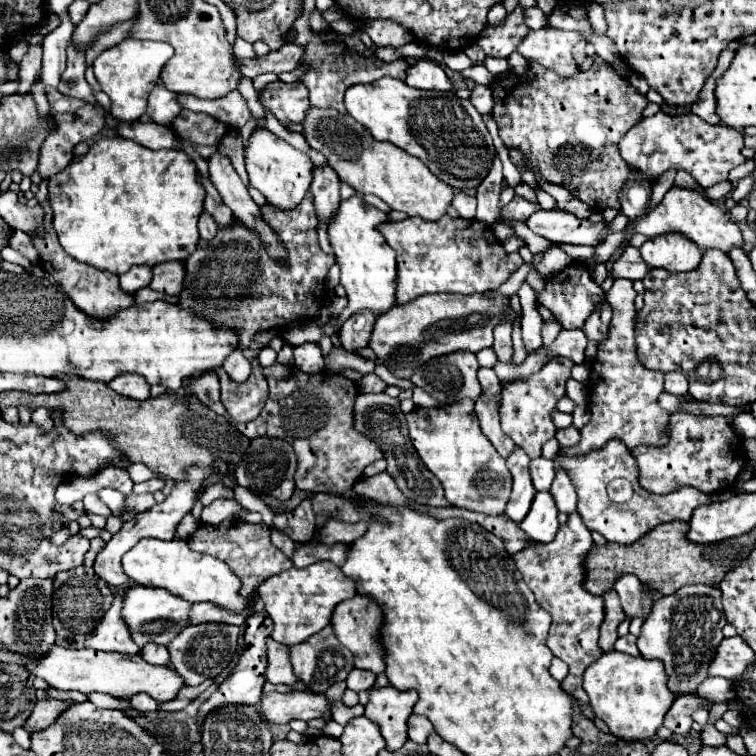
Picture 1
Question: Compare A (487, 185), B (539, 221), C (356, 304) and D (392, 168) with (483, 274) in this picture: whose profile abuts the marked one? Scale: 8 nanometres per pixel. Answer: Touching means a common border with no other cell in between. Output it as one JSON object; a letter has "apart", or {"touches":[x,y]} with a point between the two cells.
{"A":{"touches":[481,223]},"B":"apart","C":{"touches":[395,257]},"D":{"touches":[426,218]}}

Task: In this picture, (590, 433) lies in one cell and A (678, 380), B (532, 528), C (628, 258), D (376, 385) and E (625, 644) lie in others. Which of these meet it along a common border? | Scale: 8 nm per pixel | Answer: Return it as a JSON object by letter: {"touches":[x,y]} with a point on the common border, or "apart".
{"A":{"touches":[663,383]},"B":{"touches":[554,500]},"C":{"touches":[624,278]},"D":"apart","E":"apart"}

